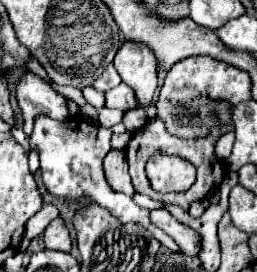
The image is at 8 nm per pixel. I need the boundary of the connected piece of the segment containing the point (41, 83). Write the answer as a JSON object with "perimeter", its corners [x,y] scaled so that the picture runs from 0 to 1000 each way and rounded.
{"perimeter":[[[97,272],[66,316],[66,375],[89,404],[89,485],[121,500],[128,449],[152,419],[183,419],[191,434],[214,434],[230,449],[276,434],[261,368],[222,346],[175,294],[160,294],[136,272]]]}

